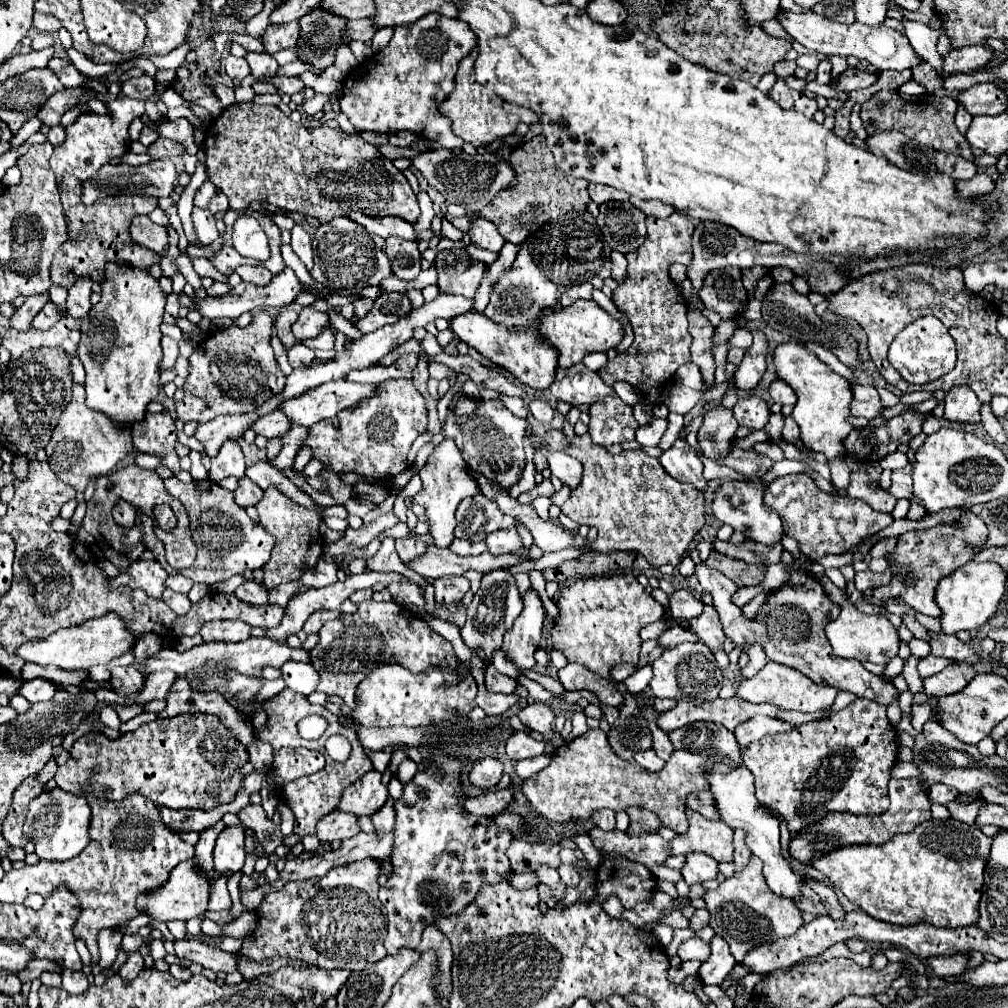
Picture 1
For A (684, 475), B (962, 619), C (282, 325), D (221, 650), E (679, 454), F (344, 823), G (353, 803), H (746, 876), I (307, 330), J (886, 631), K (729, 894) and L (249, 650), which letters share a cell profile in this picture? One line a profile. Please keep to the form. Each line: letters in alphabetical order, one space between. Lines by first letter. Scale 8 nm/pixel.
A E
B
C
D L
F
G
H K
I
J

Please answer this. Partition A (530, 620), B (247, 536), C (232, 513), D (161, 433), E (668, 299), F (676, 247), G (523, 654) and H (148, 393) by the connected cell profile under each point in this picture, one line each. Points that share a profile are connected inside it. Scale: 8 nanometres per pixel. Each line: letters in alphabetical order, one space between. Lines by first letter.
A G
B C
D
E F
H

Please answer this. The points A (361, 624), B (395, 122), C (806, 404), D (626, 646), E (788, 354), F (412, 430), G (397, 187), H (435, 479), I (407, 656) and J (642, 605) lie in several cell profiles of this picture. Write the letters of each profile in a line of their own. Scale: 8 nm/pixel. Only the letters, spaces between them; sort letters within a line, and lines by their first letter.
A I
B
C E
D J
F
G
H

